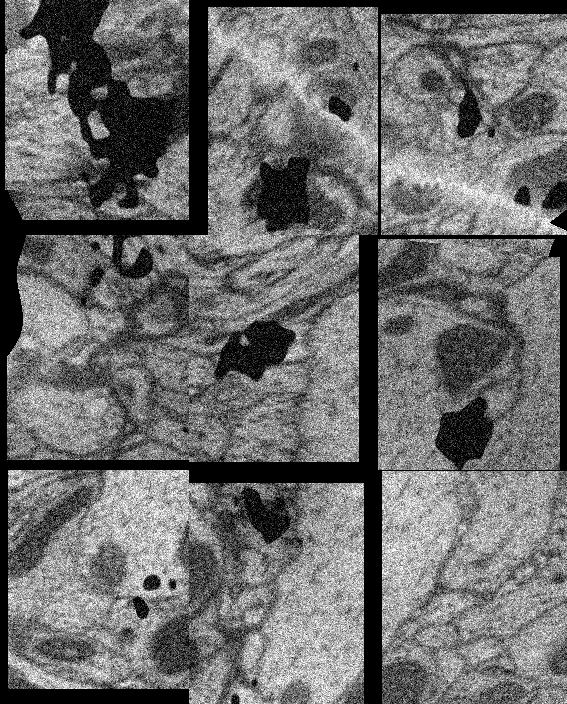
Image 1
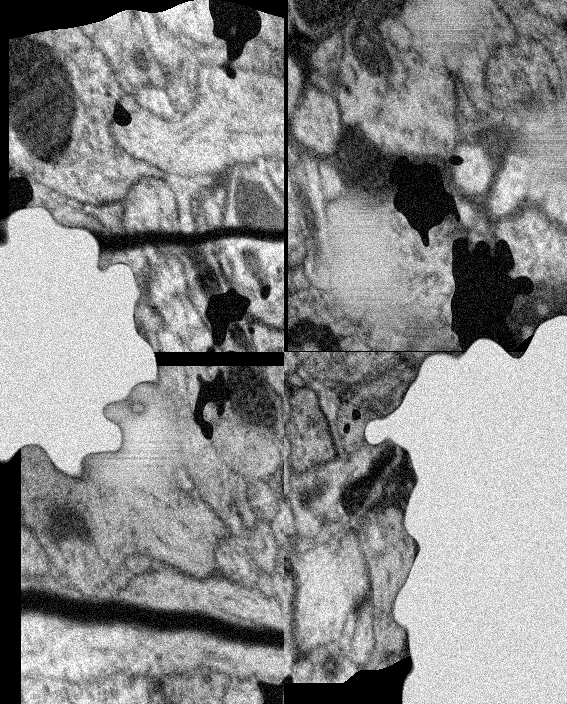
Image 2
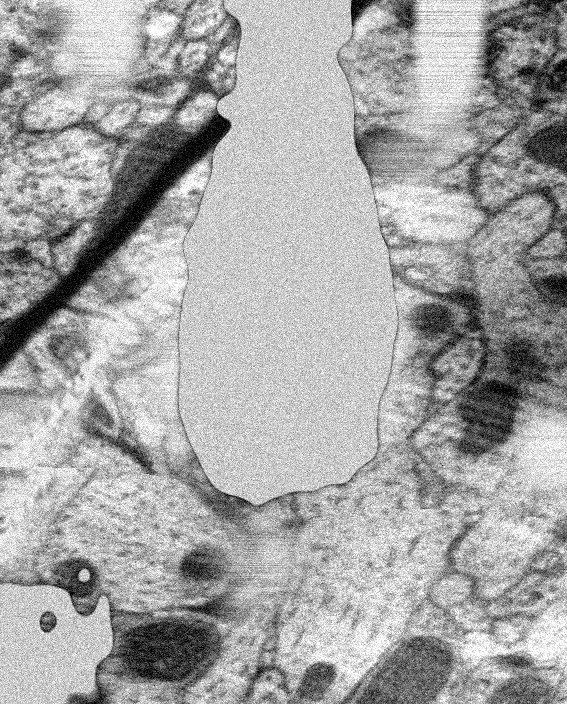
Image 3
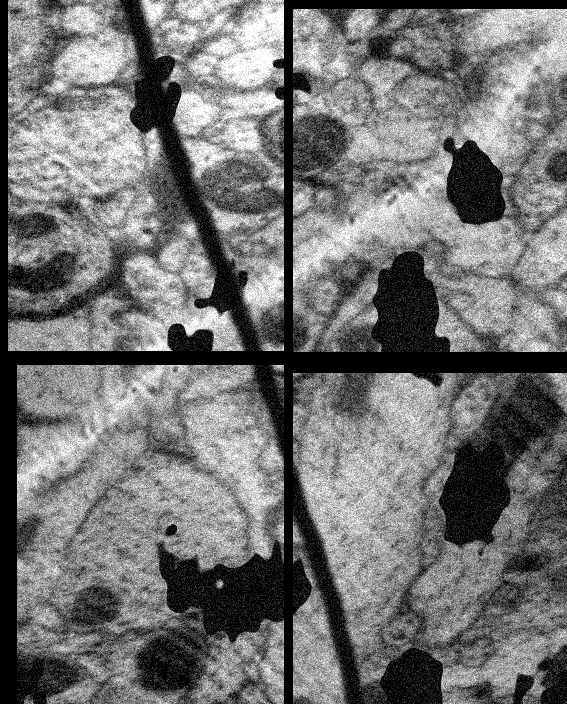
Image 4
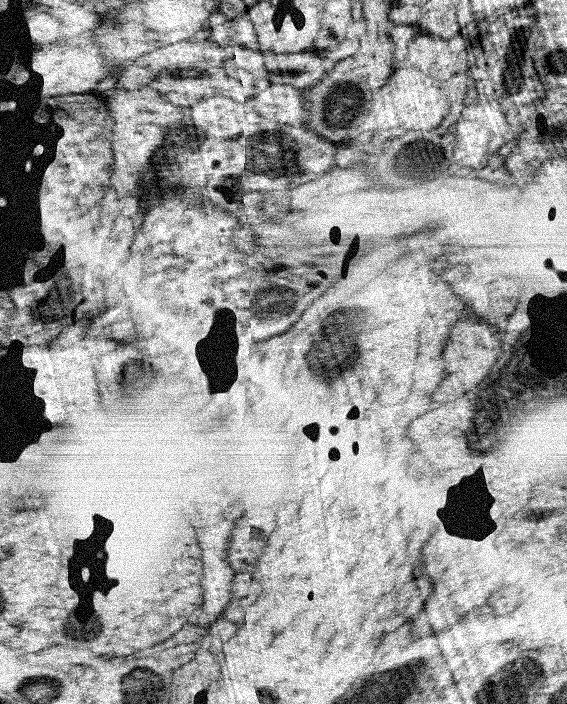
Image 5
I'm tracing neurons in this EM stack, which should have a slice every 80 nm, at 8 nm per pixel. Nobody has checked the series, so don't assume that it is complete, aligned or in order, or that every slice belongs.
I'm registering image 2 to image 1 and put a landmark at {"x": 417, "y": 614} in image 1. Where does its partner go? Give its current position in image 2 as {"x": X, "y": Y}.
{"x": 246, "y": 584}

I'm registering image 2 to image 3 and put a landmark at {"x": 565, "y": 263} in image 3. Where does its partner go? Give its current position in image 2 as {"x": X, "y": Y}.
{"x": 167, "y": 85}

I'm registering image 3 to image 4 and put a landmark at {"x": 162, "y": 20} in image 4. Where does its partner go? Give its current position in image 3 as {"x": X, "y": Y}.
{"x": 183, "y": 34}

